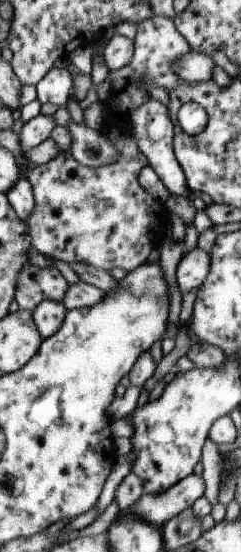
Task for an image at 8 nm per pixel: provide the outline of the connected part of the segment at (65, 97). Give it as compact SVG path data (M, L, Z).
M50 68L34 86L34 98L40 104L64 108L72 95L73 78L64 68Z

